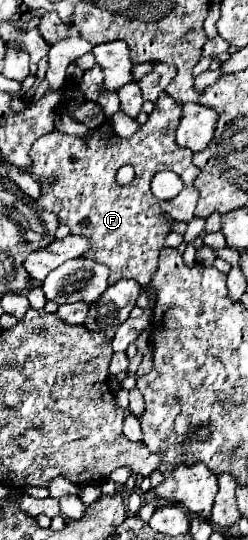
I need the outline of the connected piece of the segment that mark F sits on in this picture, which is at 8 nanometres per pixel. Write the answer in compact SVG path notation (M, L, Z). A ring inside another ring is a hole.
M164 94L155 103L148 121L128 139L118 135L102 137L98 129L88 131L86 141L82 135L52 131L40 137L30 149L32 165L24 171L40 185L40 207L68 225L72 235L90 239L90 249L84 257L110 269L110 285L120 279L134 279L140 287L148 287L150 277L156 273L158 253L164 247L166 235L172 231L172 223L164 221L164 217L172 221L190 221L194 217L198 201L194 179L200 175L200 169L192 163L192 151L176 147L175 133L181 109L182 104ZM122 165L132 165L136 171L130 185L116 183L116 171ZM164 169L178 173L186 187L170 201L160 201L150 191L152 177ZM48 179L52 179L52 183L48 183Z

